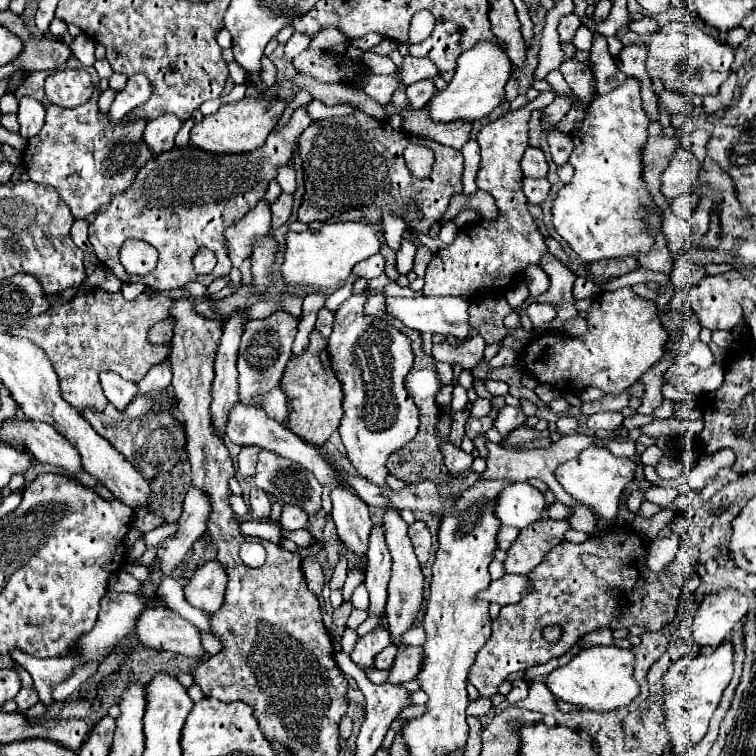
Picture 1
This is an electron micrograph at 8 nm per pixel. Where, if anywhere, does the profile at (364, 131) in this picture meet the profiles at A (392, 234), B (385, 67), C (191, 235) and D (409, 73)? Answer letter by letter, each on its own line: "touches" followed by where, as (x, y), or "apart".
A: touches (407, 225)
B: apart
C: touches (302, 132)
D: apart

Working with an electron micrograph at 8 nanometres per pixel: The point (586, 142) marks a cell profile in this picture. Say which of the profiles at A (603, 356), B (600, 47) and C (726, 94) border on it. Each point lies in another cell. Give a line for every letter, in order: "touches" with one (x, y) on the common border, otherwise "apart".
A: apart
B: touches (612, 88)
C: apart

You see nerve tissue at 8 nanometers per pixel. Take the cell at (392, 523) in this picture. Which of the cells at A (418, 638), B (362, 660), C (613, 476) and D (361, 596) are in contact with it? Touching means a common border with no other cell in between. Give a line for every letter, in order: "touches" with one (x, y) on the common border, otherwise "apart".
A: touches (404, 635)
B: touches (389, 632)
C: apart
D: apart

